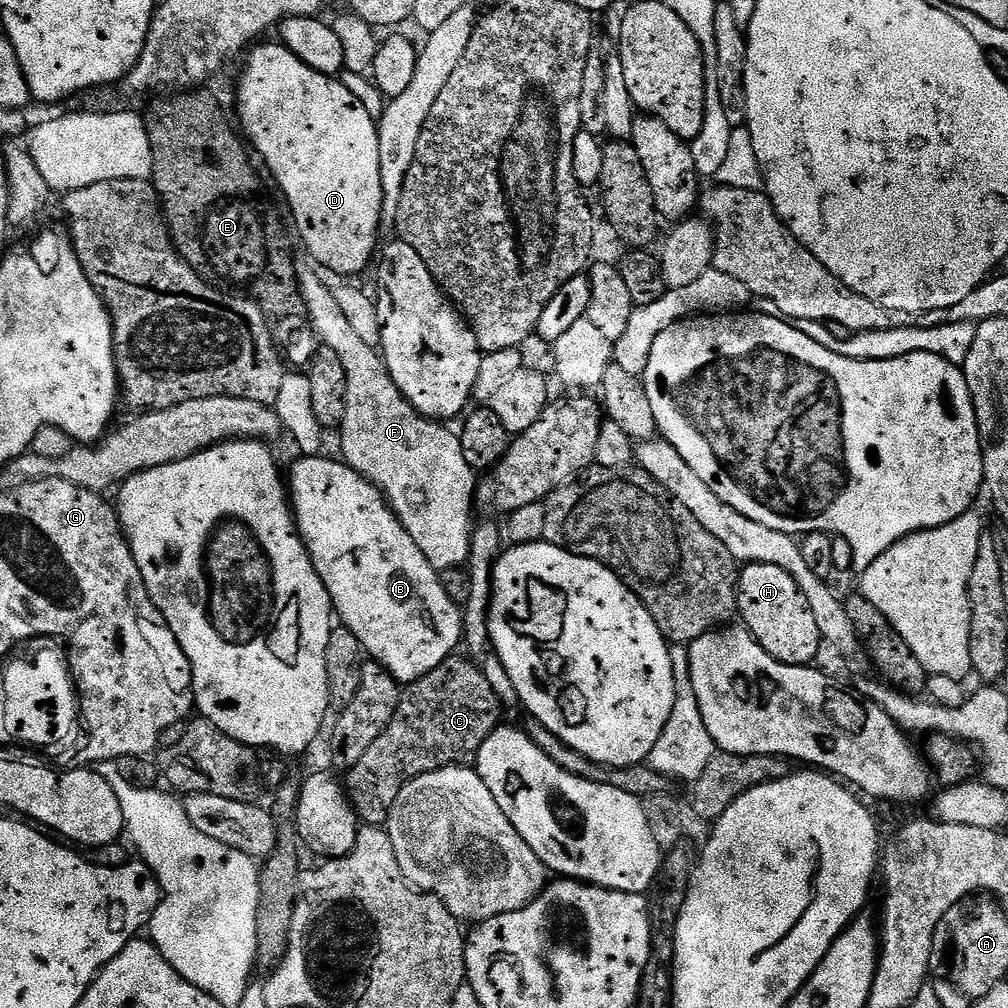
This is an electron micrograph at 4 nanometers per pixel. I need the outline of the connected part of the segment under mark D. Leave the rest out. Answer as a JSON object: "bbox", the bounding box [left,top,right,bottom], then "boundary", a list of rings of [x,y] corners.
{"bbox":[236,42,384,276],"boundary":[[[279,42],[264,43],[257,43],[247,53],[248,61],[244,64],[240,85],[236,88],[239,127],[254,152],[256,147],[255,155],[264,159],[269,174],[276,179],[275,187],[280,187],[281,194],[288,199],[286,208],[291,223],[295,231],[300,231],[308,247],[307,255],[321,269],[329,268],[340,276],[352,276],[362,271],[371,260],[373,263],[377,251],[376,232],[381,231],[384,195],[382,174],[378,174],[377,121],[371,116],[370,108],[360,102],[339,79],[318,74]]]}

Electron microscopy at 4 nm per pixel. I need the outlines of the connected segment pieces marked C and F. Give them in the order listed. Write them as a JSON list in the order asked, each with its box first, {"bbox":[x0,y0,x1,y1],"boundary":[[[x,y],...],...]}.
[{"bbox":[347,659,501,825],"boundary":[[[456,659],[443,660],[434,670],[430,670],[430,674],[418,678],[401,691],[398,710],[390,726],[386,726],[386,730],[382,730],[382,734],[374,738],[374,746],[370,746],[370,750],[366,750],[362,758],[358,758],[355,766],[347,769],[347,797],[356,815],[365,825],[387,825],[390,806],[394,806],[394,798],[398,798],[402,786],[406,786],[414,778],[437,772],[440,768],[471,765],[480,753],[482,742],[486,742],[488,735],[501,723],[501,693],[490,688],[489,677],[483,676],[471,664],[473,663],[471,659],[468,659],[469,661]]]},{"bbox":[296,259,478,574],"boundary":[[[307,259],[304,260],[296,260],[296,281],[300,284],[300,293],[306,302],[312,329],[323,347],[337,352],[342,367],[346,369],[346,414],[338,429],[340,448],[344,451],[343,463],[349,464],[359,476],[365,476],[381,492],[393,514],[400,519],[406,534],[414,538],[418,550],[426,554],[426,562],[430,562],[430,566],[434,566],[437,572],[444,574],[447,573],[447,568],[467,565],[474,527],[472,512],[474,513],[478,473],[462,455],[459,435],[453,429],[452,432],[448,429],[451,427],[429,420],[400,393],[394,378],[390,378],[383,355],[376,348],[362,342],[362,338],[342,314],[335,291],[331,287],[328,289],[319,276],[321,273]]]}]

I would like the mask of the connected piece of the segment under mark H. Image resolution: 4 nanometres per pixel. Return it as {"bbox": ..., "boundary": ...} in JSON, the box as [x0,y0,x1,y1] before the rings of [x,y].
{"bbox":[736,565,822,666],"boundary":[[[743,565],[740,581],[736,584],[736,611],[743,627],[758,641],[762,650],[778,662],[808,666],[822,649],[818,621],[810,610],[810,602],[806,602],[806,594],[802,594],[798,582],[794,582],[782,566]]]}

